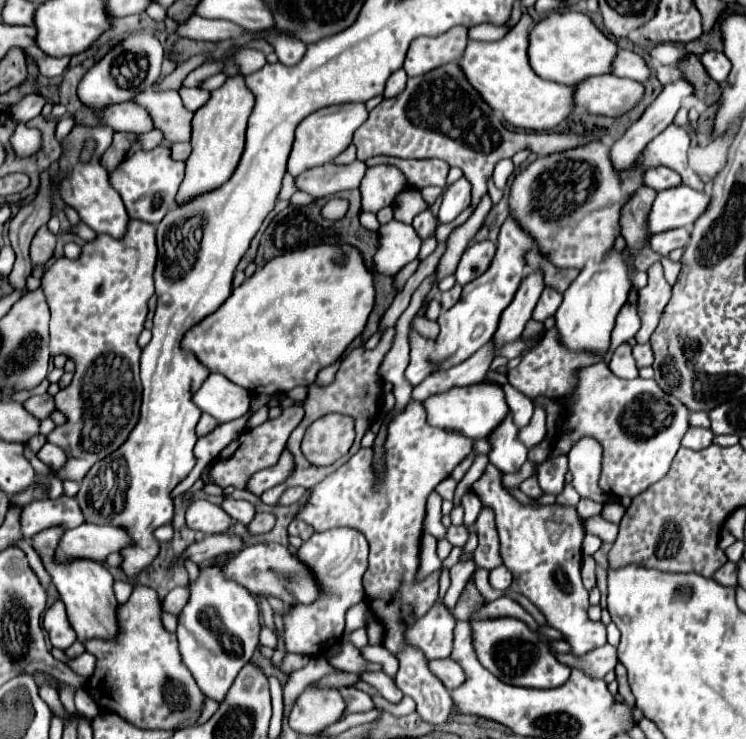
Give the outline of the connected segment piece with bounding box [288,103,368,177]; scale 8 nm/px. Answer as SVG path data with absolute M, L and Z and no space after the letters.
M334 105L328 109L318 109L316 113L308 115L302 123L300 123L300 131L296 131L296 141L290 153L290 161L288 161L288 173L292 177L298 177L300 173L312 169L312 167L320 167L326 163L332 163L350 143L352 143L352 135L354 131L368 119L368 111L364 105Z

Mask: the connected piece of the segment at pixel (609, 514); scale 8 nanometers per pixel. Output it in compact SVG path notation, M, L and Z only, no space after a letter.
M606 503L604 507L602 507L602 517L606 519L606 521L612 521L612 523L620 523L620 519L622 519L622 515L624 515L624 507L620 505L620 503Z

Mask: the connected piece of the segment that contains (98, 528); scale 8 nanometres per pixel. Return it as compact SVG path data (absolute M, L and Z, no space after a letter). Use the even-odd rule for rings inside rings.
M84 523L76 529L64 531L54 551L54 561L70 563L74 559L92 559L102 563L106 555L120 551L128 543L128 535L124 535L122 529L110 525Z

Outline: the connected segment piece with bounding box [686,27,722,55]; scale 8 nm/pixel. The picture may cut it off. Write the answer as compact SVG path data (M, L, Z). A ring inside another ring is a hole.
M714 27L712 31L708 33L702 33L696 41L692 43L686 43L686 51L688 53L694 53L694 55L702 55L710 49L716 49L716 51L722 51L722 41L720 41L720 31Z

